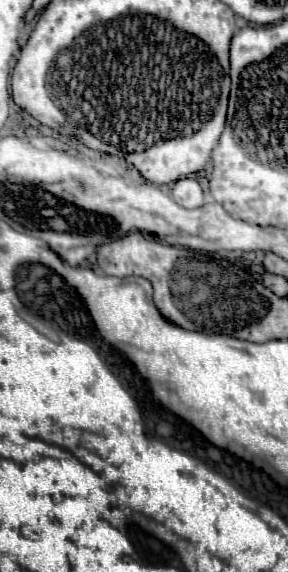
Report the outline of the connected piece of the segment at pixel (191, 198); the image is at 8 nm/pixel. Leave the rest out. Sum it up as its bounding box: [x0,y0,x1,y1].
[172,179,204,209]

